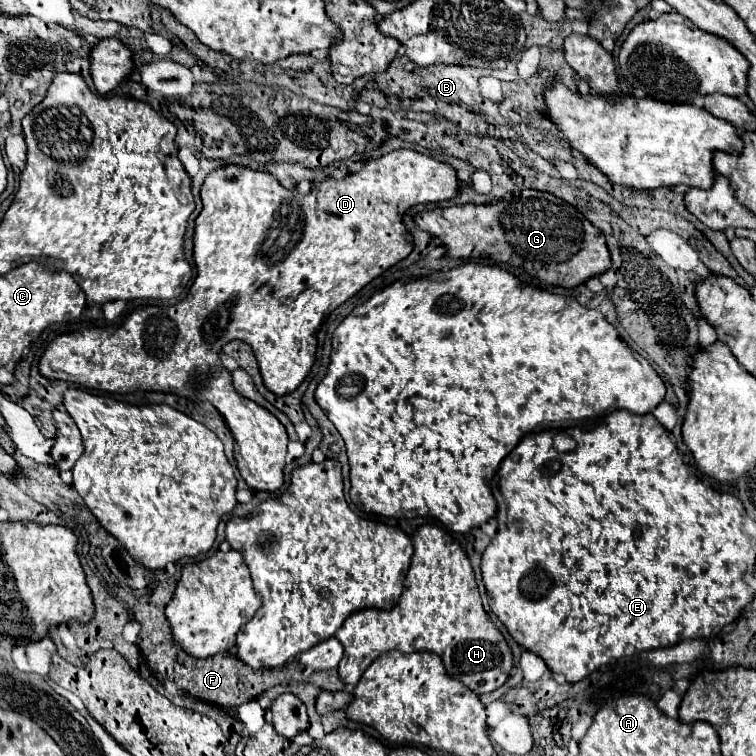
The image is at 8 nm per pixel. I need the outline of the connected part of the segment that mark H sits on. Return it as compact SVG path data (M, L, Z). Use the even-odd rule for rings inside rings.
M423 525L417 529L413 535L413 559L411 567L407 571L405 579L405 589L399 599L399 603L389 609L389 611L377 611L377 609L365 609L365 611L355 611L345 619L341 625L341 631L337 631L337 639L343 645L343 659L339 663L339 677L345 685L357 685L359 679L363 677L365 669L385 651L389 649L399 649L401 653L413 653L413 651L431 651L437 653L443 659L443 665L449 675L465 683L469 689L473 689L477 695L491 693L497 687L501 687L507 677L511 675L513 669L513 655L511 649L507 647L505 637L501 631L493 625L489 615L485 613L481 605L481 595L477 589L477 581L471 569L471 563L467 555L463 553L461 545L449 537L445 529L439 525Z

